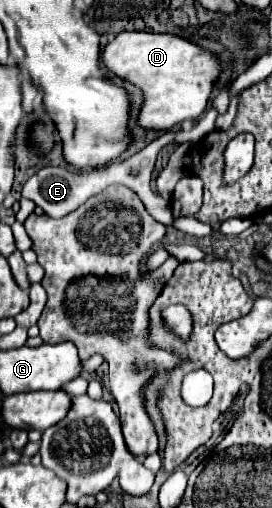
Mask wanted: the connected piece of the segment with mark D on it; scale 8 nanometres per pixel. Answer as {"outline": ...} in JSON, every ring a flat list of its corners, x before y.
{"outline":[[123,31,105,47,103,63,121,79,143,89,145,103,139,123,147,129,171,129,185,119,197,119,217,89,221,59,197,43,173,33]]}

